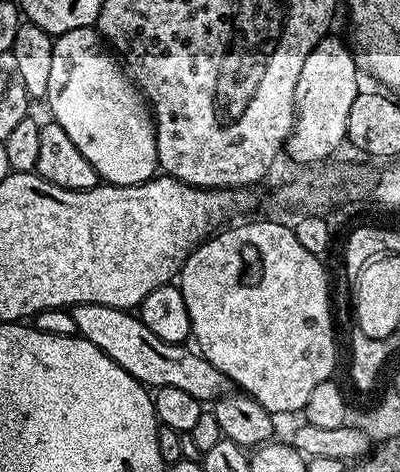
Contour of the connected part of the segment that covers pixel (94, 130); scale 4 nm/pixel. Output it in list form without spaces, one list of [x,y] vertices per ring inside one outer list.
[[[97,28],[77,29],[54,37],[52,71],[48,74],[48,91],[44,101],[50,104],[49,116],[57,125],[64,127],[64,135],[76,143],[76,151],[80,151],[80,155],[92,163],[103,182],[139,185],[159,172],[152,110],[137,85],[127,77],[125,68],[116,60],[115,54],[108,51]]]

